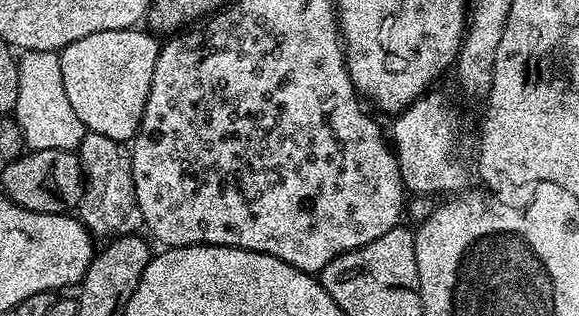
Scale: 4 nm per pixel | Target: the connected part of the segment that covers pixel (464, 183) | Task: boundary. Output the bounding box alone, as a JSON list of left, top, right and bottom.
[390,93,470,196]

